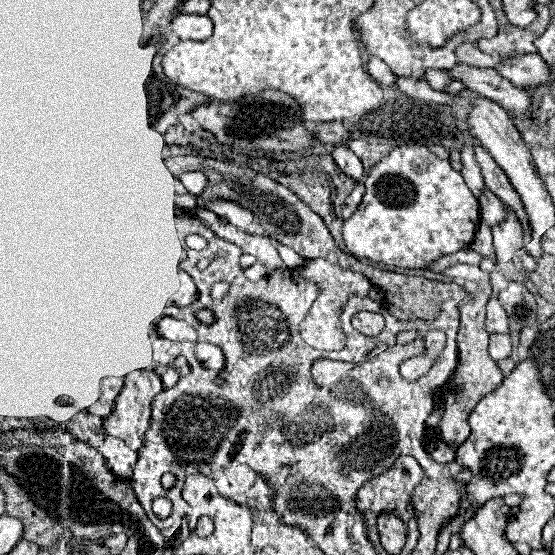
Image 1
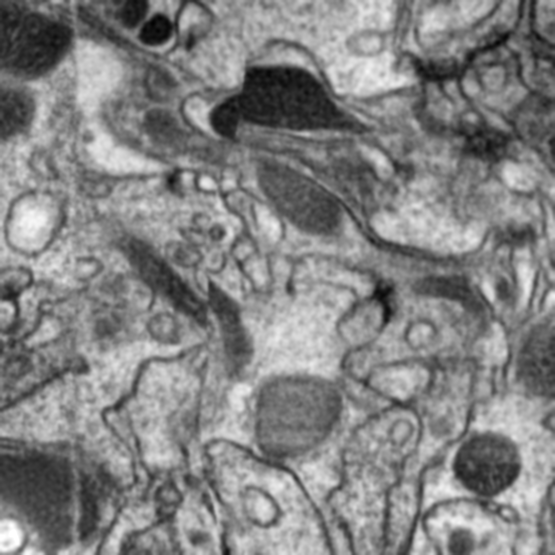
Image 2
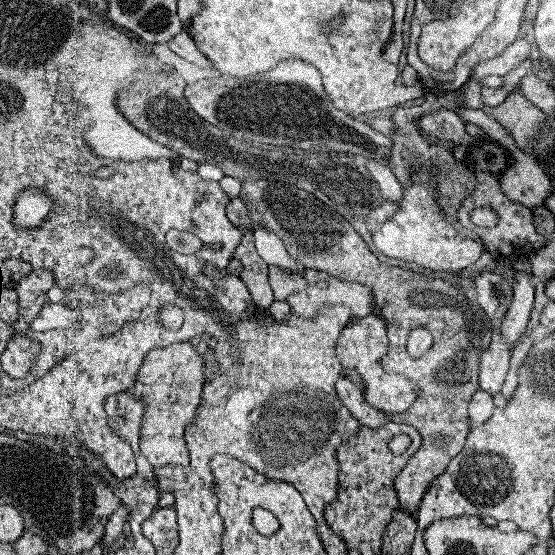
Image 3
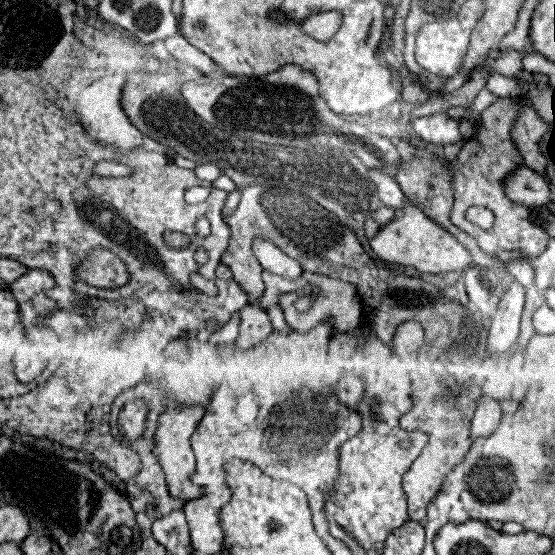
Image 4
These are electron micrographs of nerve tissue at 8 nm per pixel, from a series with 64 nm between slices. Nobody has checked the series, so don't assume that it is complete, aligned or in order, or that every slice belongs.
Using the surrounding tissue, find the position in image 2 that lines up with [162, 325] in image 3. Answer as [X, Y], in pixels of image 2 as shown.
[162, 337]

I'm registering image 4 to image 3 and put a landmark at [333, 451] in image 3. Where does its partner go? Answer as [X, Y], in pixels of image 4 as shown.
[340, 451]

